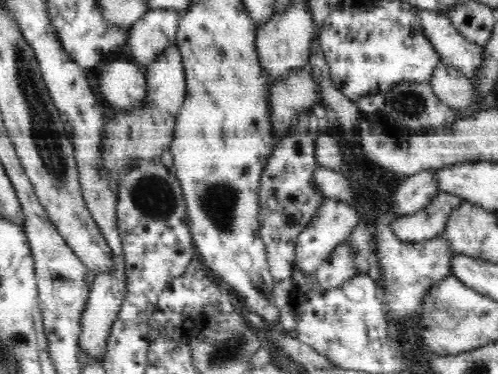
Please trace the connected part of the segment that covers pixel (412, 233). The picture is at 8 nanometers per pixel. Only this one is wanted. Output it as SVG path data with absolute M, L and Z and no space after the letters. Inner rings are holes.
M439 193L430 204L417 213L396 217L391 223L395 236L402 242L424 242L432 240L445 229L451 211L460 203L457 197Z

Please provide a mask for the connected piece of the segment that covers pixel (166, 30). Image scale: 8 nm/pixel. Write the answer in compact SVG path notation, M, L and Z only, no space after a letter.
M148 9L127 33L127 44L138 65L146 67L174 46L181 12L177 9Z

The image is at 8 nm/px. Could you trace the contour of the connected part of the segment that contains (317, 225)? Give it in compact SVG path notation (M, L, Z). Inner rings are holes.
M324 198L310 224L300 232L295 246L295 268L304 276L314 274L338 244L344 244L359 223L356 209L336 199Z

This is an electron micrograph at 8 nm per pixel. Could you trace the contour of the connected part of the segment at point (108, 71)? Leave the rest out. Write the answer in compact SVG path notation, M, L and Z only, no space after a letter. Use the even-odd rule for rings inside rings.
M116 58L110 64L104 64L98 88L108 104L131 110L143 102L147 89L146 72L134 62Z

